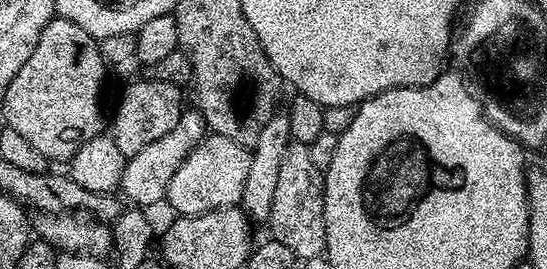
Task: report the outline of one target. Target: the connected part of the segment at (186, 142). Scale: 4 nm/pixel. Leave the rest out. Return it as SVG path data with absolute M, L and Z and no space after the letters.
M182 111L179 122L175 122L175 127L168 134L163 134L163 138L155 138L155 142L151 142L151 146L143 146L143 150L139 150L139 154L126 159L119 192L126 201L129 199L130 205L142 210L149 210L152 204L157 204L160 200L162 203L166 199L169 183L175 170L179 170L179 166L187 158L189 151L196 144L201 143L207 135L204 117L201 116L200 111L192 111Z

